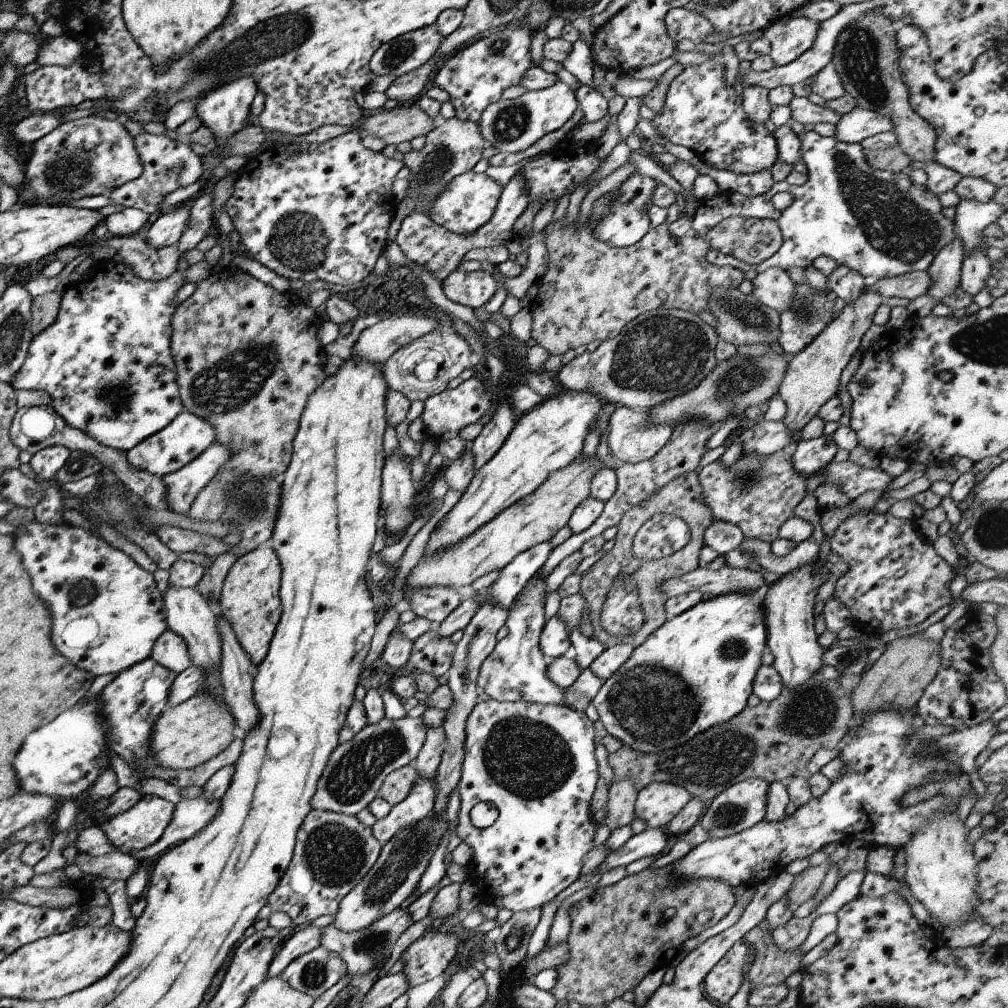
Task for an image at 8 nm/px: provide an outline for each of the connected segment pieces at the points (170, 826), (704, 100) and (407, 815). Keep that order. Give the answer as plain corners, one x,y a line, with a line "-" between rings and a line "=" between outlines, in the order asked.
199,796
194,799
180,799
174,804
171,820
167,823
159,840
146,849
141,849
134,857
137,860
156,858
173,845
182,843
201,830
217,812
219,802
208,801
=
720,60
683,67
669,83
663,108
654,115
652,123
664,139
666,138
674,145
688,148
708,167
719,171
731,171
738,175
767,170
778,160
775,138
765,129
763,123
748,121
742,109
742,98
735,93
733,87
725,86
723,74
725,71
=
417,775
407,796
396,805
390,806
389,812
379,817
370,827
375,840
382,845
397,831
407,829
429,816
432,812
434,790
434,780
425,780

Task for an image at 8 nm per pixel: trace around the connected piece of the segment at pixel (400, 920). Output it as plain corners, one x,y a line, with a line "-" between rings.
399,907
394,908
389,914
372,922
369,926
352,933
346,933
335,928
333,924
320,928
319,946
334,952
346,963
347,975
360,975
370,971
373,965
383,964
389,958
393,943
409,925
412,924
411,915

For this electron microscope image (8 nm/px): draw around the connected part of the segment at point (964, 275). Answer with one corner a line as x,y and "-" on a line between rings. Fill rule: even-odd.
975,249
961,259
958,286
973,296
985,288
984,280
990,270
989,259
985,257
984,250

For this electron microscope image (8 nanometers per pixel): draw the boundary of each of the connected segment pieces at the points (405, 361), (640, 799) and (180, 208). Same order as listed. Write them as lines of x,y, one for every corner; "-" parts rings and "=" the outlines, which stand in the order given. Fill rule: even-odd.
439,328
426,332
395,350
380,366
380,372
389,389
400,392
410,402
424,401
445,389
447,382
458,376
464,368
471,368
476,363
476,358
457,332
=
650,782
637,791
634,818
645,821
649,828
665,828
666,824
691,798
682,786
670,782
=
183,202
173,207
167,214
159,215
145,231
143,240
147,246
158,249
167,245
175,245
176,240
185,230
190,213
188,206
187,202

